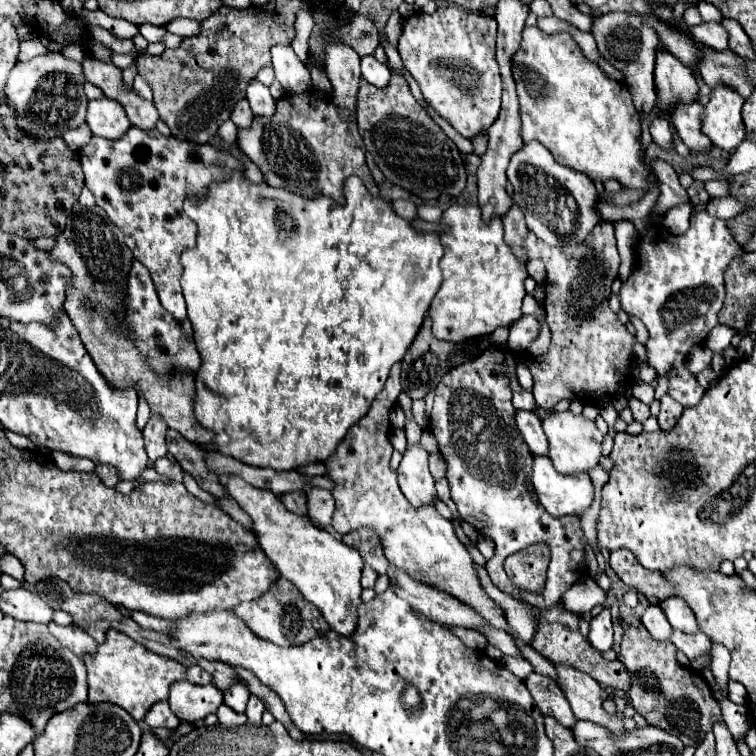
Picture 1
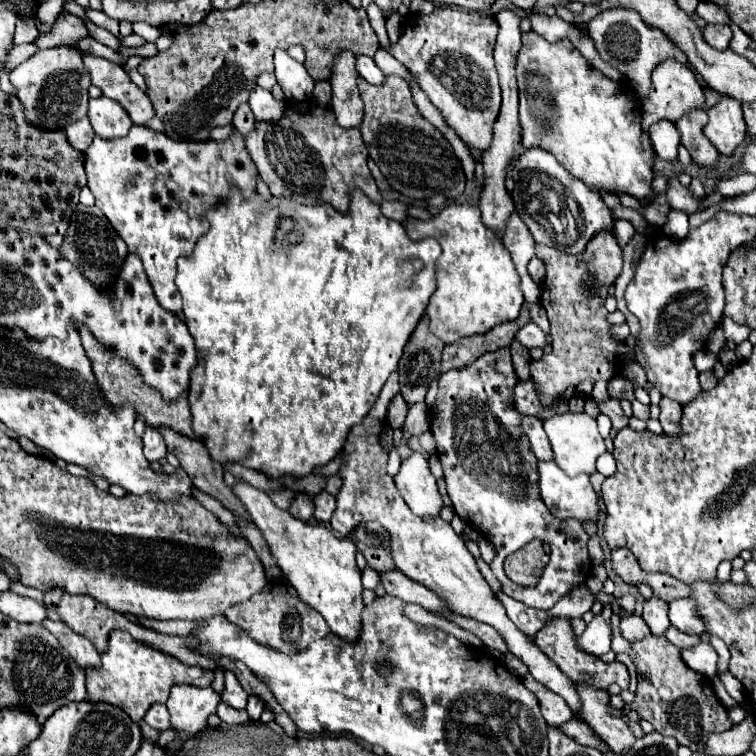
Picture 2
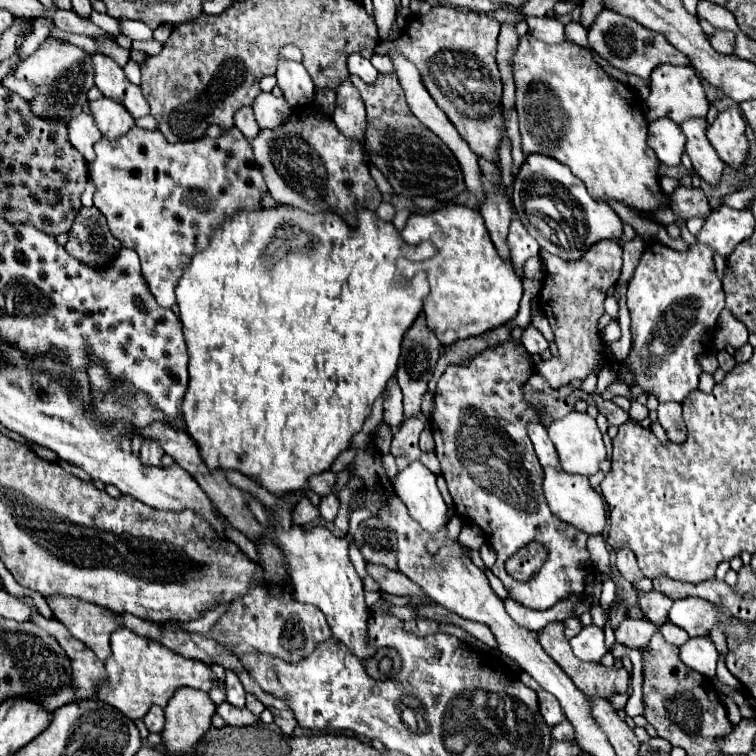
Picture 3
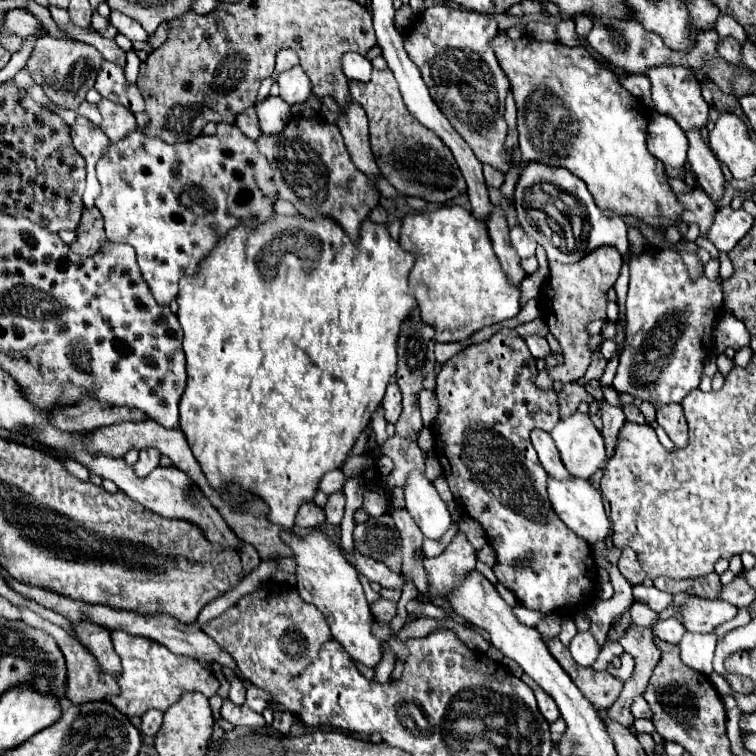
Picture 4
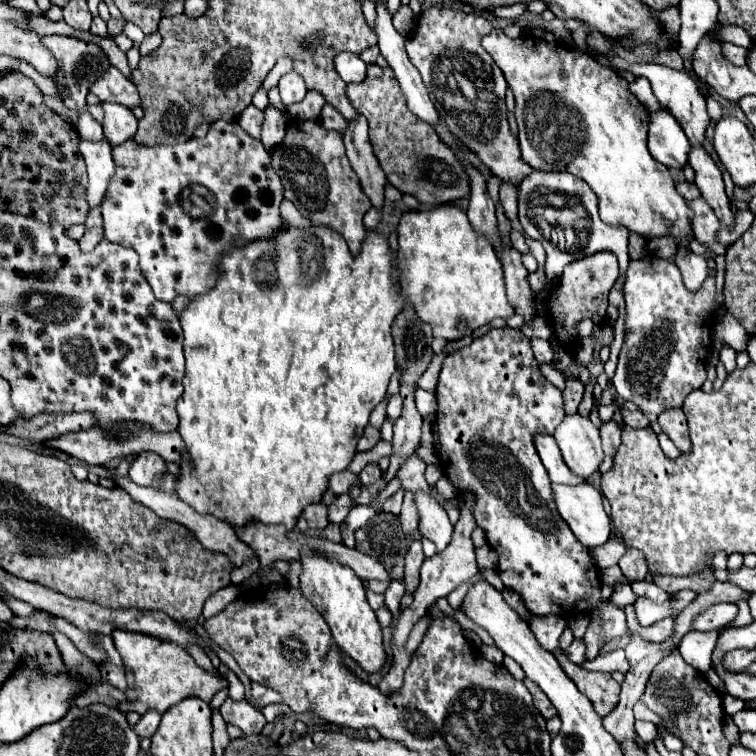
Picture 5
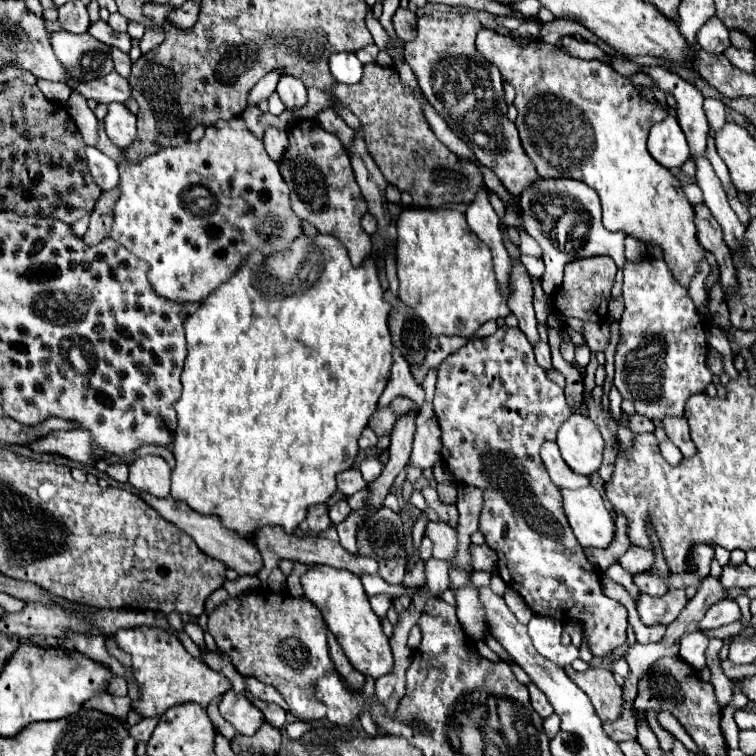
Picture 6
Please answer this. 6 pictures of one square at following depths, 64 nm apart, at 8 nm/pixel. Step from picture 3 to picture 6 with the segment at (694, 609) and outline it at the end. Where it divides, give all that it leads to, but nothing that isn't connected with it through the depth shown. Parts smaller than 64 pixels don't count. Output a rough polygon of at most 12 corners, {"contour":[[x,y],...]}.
{"contour":[[720,600],[700,620],[702,630],[720,628],[742,616],[734,600]]}

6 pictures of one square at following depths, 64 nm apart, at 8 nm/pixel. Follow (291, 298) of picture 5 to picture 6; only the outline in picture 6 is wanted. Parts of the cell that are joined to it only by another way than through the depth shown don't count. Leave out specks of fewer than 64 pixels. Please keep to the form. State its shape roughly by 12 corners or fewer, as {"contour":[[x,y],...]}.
{"contour":[[252,252],[184,322],[170,498],[334,496],[392,368],[374,260]]}

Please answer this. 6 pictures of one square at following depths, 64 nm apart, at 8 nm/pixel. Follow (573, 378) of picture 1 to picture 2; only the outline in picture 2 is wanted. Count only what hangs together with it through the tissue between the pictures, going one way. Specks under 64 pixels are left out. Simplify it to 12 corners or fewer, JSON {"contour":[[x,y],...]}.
{"contour":[[612,232],[580,256],[536,244],[552,304],[542,404],[620,370],[604,302],[622,270]]}

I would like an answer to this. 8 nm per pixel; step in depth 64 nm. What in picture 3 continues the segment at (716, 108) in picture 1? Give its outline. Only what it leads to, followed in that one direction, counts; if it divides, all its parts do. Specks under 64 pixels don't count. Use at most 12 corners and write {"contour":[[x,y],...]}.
{"contour":[[736,108],[718,112],[706,134],[732,170],[746,166],[750,144]]}

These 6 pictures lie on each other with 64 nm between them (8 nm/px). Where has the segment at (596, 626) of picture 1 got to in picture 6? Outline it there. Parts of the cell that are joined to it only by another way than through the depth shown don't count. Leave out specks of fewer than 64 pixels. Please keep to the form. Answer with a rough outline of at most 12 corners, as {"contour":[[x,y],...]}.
{"contour":[[534,616],[528,636],[534,648],[564,668],[578,658],[578,648],[562,646],[564,622]]}

